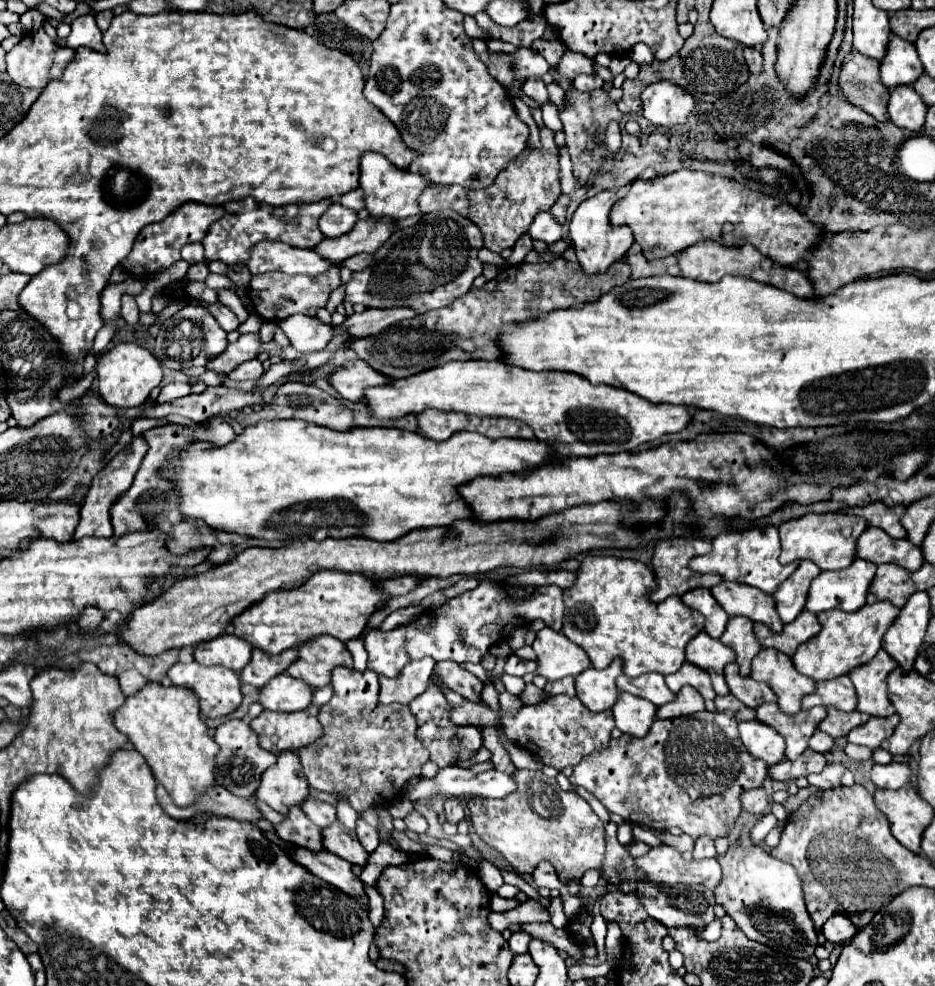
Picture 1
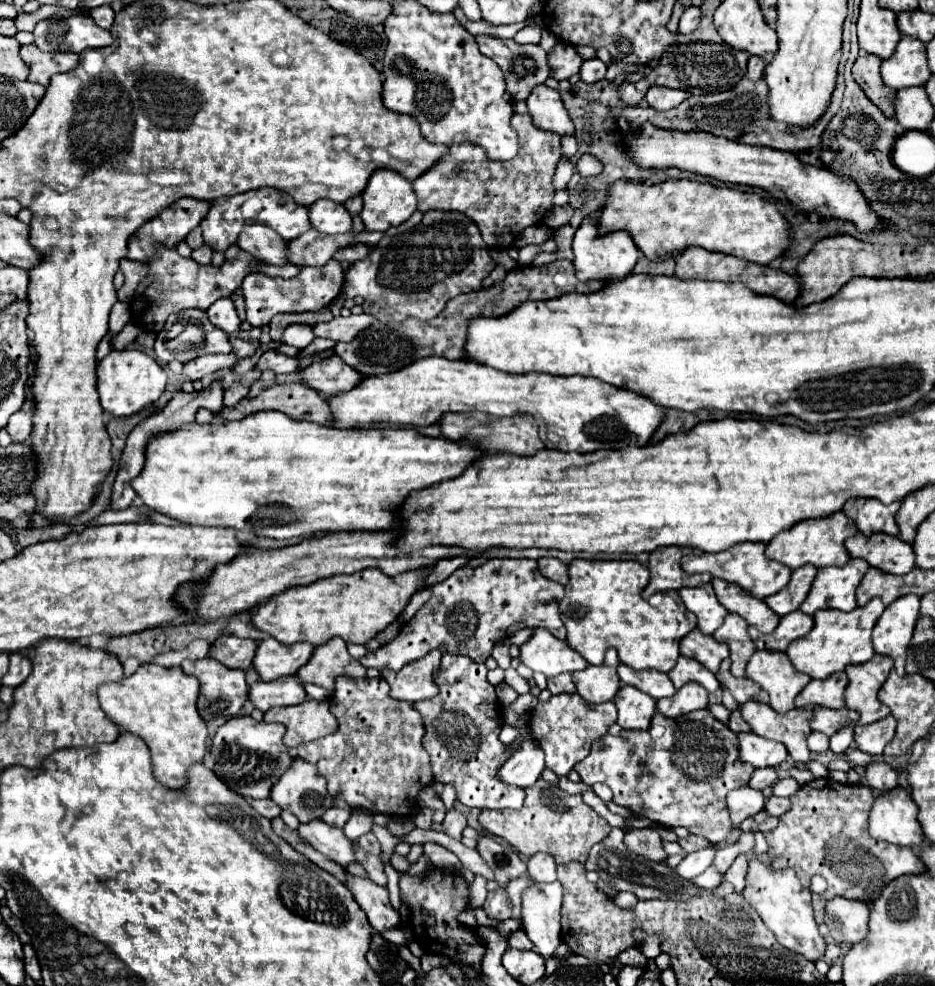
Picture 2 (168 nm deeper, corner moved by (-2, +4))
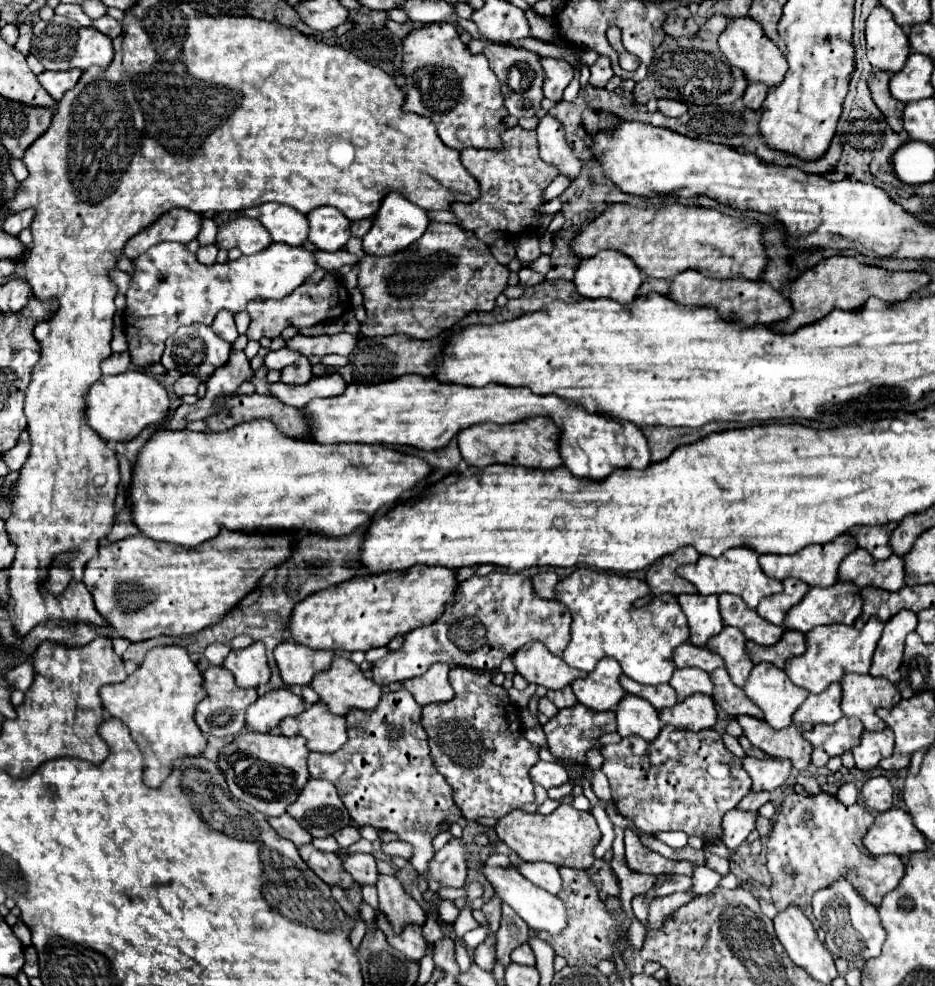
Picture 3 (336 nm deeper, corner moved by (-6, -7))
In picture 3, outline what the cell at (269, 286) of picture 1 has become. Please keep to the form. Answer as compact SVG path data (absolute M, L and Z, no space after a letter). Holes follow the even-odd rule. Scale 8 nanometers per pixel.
M327 274L319 284L315 284L315 286L301 284L299 288L295 288L295 292L291 292L289 296L285 296L281 300L251 300L247 304L247 312L251 316L247 338L249 340L259 340L263 336L277 338L287 326L295 326L295 328L315 326L319 322L339 318L347 310L349 310L349 294L347 294L343 282L337 280L335 276Z

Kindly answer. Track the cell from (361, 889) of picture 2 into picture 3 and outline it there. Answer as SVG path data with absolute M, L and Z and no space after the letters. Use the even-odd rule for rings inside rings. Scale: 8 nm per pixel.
M377 910L377 912L375 912L375 920L377 920L379 930L387 936L387 942L389 942L393 948L397 948L399 952L403 952L403 954L405 954L409 960L413 960L413 962L419 962L419 960L423 958L427 942L425 942L423 934L421 934L421 928L419 928L417 924L411 924L411 926L403 928L401 934L397 934L397 932L391 928L391 922L387 920L387 914L385 914L385 912Z

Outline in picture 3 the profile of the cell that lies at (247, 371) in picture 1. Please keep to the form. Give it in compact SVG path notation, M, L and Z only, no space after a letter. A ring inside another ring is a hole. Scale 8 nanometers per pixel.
M301 356L295 364L281 370L281 382L285 384L305 384L311 380L311 376L313 376L311 364L305 356Z

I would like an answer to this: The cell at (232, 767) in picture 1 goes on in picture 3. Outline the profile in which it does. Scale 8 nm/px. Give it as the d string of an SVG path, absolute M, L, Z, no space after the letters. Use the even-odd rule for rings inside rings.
M245 732L219 752L217 762L233 798L251 804L265 816L281 816L309 780L307 756L303 736L285 738L269 732Z

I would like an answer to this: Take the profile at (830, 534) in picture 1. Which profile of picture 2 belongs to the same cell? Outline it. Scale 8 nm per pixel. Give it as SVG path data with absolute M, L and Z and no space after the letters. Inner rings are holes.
M839 511L839 513L819 519L819 521L801 521L799 525L793 525L791 529L779 533L779 537L775 537L771 543L767 543L765 555L767 555L767 559L779 561L779 563L787 565L789 569L797 569L797 567L803 567L809 563L815 565L817 569L829 567L829 565L841 567L849 559L849 553L843 549L843 543L847 537L851 537L855 533L857 533L855 521L851 521L847 515L843 515Z

